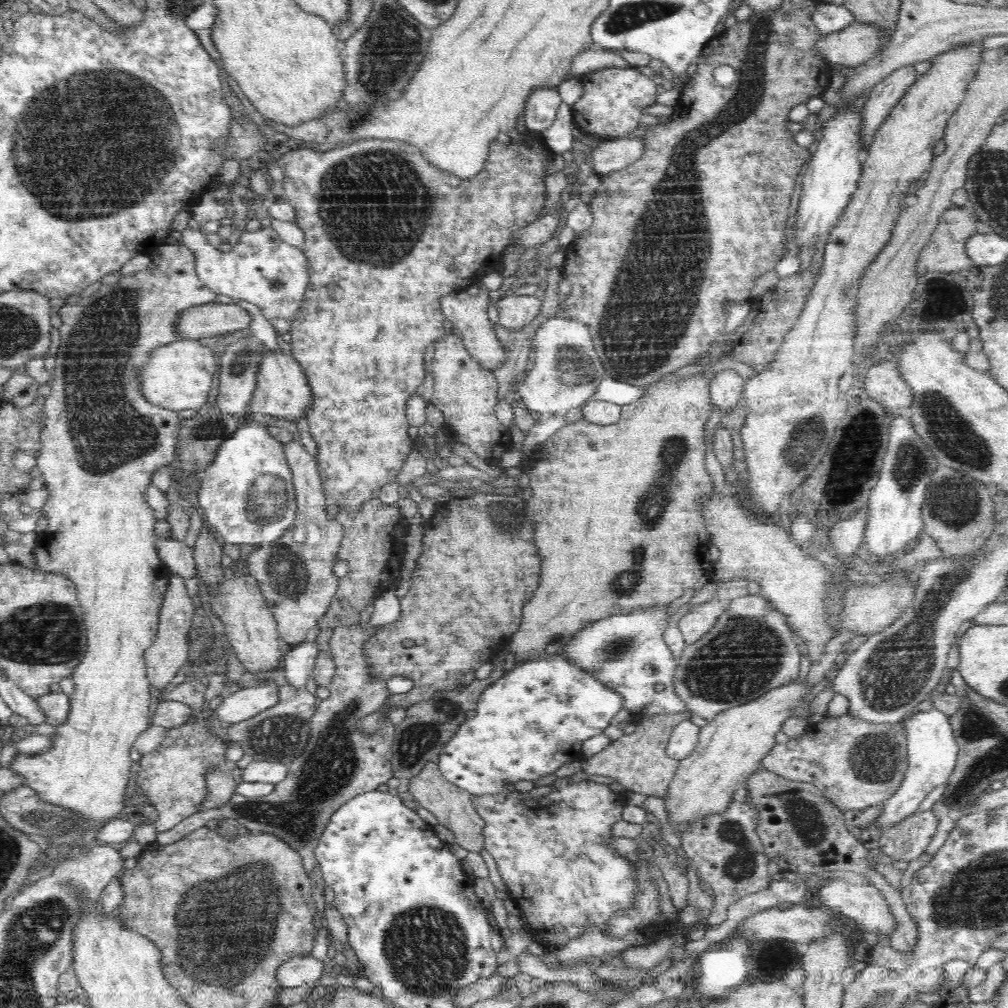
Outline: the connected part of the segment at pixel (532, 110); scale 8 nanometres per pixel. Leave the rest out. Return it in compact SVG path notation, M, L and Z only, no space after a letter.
M536 87L525 102L524 118L527 132L537 133L550 128L552 122L556 120L556 111L562 103L556 87Z

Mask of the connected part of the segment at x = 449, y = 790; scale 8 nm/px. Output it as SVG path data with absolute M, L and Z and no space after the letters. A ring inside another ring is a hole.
M426 762L424 768L409 779L408 791L422 808L430 811L438 823L452 831L458 846L469 852L480 853L485 850L485 821L476 813L472 805L472 794L446 780L437 763Z

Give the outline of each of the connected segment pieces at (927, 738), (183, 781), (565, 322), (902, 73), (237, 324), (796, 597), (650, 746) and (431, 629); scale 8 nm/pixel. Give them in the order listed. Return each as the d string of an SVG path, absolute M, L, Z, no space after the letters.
M936 707L928 709L918 709L909 716L905 722L907 731L907 753L908 768L906 774L898 787L898 790L884 803L884 809L881 816L875 821L877 829L882 829L882 834L896 824L902 824L904 820L912 818L918 814L920 804L926 798L929 792L934 788L945 784L954 770L958 745L954 739L952 724L946 713Z
M195 719L176 728L167 729L160 746L141 756L136 781L158 810L158 820L154 822L156 831L167 832L174 829L203 810L201 807L208 796L206 772L218 768L223 769L224 774L230 775L230 768L225 764L226 747L226 739L214 734L208 724Z
M557 315L546 319L533 337L534 368L519 379L515 391L522 397L521 405L529 412L534 410L541 418L570 408L584 406L598 390L604 368L592 346L593 341L586 324Z
M906 65L894 69L887 77L884 77L884 80L874 85L862 112L862 135L870 136L870 138L864 138L866 152L869 149L867 144L872 142L877 129L886 122L890 111L919 77L914 65Z
M211 302L182 312L178 322L180 340L200 340L214 335L233 334L249 328L250 314L236 303Z
M714 491L710 496L706 496L706 500L701 504L701 516L705 523L706 530L709 532L710 544L716 546L720 550L718 561L712 564L713 578L726 582L726 580L746 579L758 582L760 591L764 592L766 597L770 597L770 604L774 604L774 608L786 615L786 623L793 628L794 634L799 638L802 644L806 644L808 649L809 660L812 663L818 663L824 656L824 646L829 642L829 638L833 632L829 630L829 626L825 624L824 615L826 615L825 602L821 599L825 597L823 588L831 579L830 570L824 568L824 565L817 561L815 556L808 556L807 552L796 546L791 538L786 534L787 531L778 525L774 525L774 520L764 521L764 517L760 513L754 513L750 508L738 502L736 494L724 494L724 491Z
M682 712L678 715L658 714L638 719L638 725L632 734L624 734L622 737L605 747L601 752L581 760L584 772L609 776L624 786L625 791L630 790L644 796L654 796L666 800L666 792L670 781L677 771L679 760L670 758L667 746L670 735L676 725L683 720L688 720L692 713Z
M478 493L470 498L444 503L436 516L424 524L422 552L406 588L401 592L400 619L381 625L376 636L366 640L363 648L373 676L386 680L392 676L406 676L414 682L410 691L390 694L390 710L400 706L406 710L417 702L431 699L435 692L455 689L467 672L490 661L492 654L507 645L520 627L523 610L536 593L541 579L541 558L538 552L534 552L534 540L530 540L533 529L528 527L525 518L525 503L520 494Z

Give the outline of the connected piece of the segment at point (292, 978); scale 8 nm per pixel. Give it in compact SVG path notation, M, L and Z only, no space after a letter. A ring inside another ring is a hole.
M312 955L295 957L276 970L276 979L282 988L296 988L304 984L312 986L326 970L326 964Z

